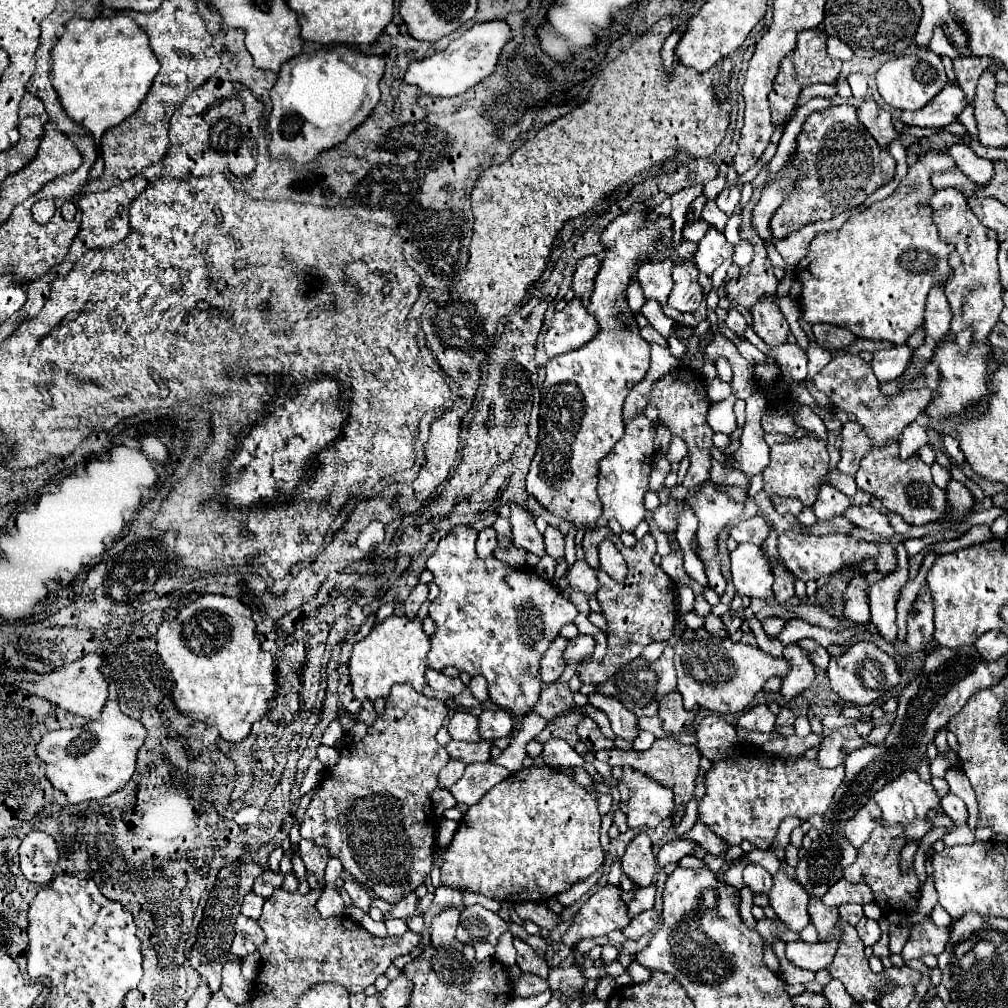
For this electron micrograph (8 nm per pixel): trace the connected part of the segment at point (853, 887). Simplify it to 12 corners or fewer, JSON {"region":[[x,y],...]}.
{"region":[[837,881],[821,901],[841,903],[871,903],[873,895],[865,883]]}

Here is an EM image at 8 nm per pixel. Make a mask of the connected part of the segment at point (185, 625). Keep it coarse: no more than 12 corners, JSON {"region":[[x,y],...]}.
{"region":[[201,595],[157,631],[175,707],[243,741],[275,665],[241,599]]}

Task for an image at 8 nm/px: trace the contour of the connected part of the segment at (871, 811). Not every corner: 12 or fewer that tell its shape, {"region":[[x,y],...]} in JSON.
{"region":[[871,799],[845,827],[855,847],[881,823],[879,805]]}

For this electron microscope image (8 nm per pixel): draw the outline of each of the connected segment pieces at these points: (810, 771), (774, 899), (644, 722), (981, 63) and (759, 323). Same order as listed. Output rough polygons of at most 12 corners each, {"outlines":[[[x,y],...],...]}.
{"outlines":[[[739,745],[705,777],[699,819],[769,849],[785,817],[823,815],[843,765]],[[773,875],[769,905],[787,929],[809,923],[807,891],[783,875]],[[658,716],[640,717],[641,730],[656,738],[667,736]],[[959,57],[953,61],[959,87],[967,101],[975,97],[975,85],[991,57]],[[777,299],[751,309],[753,329],[767,345],[787,343],[789,325]]]}

